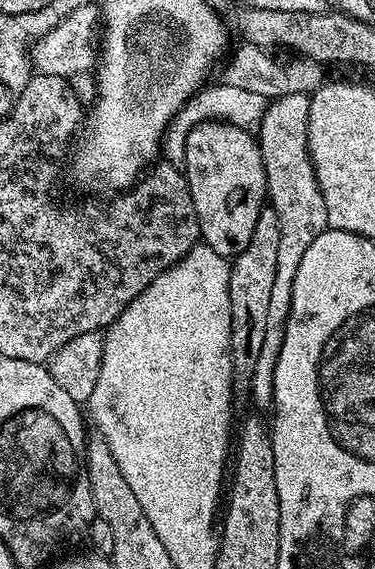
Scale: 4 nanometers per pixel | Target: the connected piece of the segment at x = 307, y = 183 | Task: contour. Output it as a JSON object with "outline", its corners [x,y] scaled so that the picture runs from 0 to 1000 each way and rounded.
{"outline":[[[771,165],[755,172],[725,176],[685,221],[685,250],[699,269],[699,290],[712,311],[712,350],[717,362],[739,374],[739,388],[749,395],[749,424],[739,443],[739,489],[728,494],[728,517],[717,527],[717,552],[707,599],[696,605],[696,627],[685,627],[685,649],[675,649],[667,699],[680,701],[691,715],[720,717],[733,698],[733,650],[739,627],[749,620],[749,606],[760,592],[755,573],[771,557],[771,536],[781,536],[781,487],[792,487],[792,466],[803,466],[803,452],[845,424],[853,409],[875,404],[867,374],[867,346],[856,346],[856,325],[832,293],[829,272],[821,269],[821,185],[827,172],[813,165]]]}

